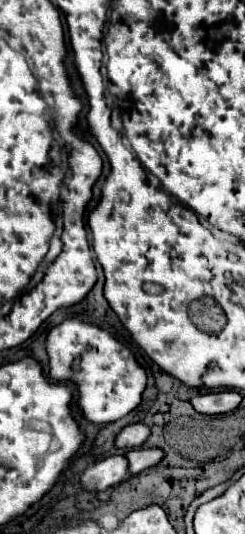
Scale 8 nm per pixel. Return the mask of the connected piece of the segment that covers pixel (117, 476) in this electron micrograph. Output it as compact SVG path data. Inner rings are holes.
M110 456L82 474L82 484L86 490L106 490L114 484L120 484L128 476L126 456Z

